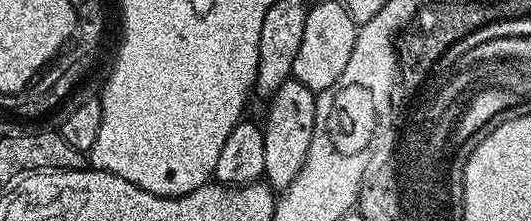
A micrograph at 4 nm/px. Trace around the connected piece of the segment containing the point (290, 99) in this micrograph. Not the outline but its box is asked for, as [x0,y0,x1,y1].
[264,79,320,191]

